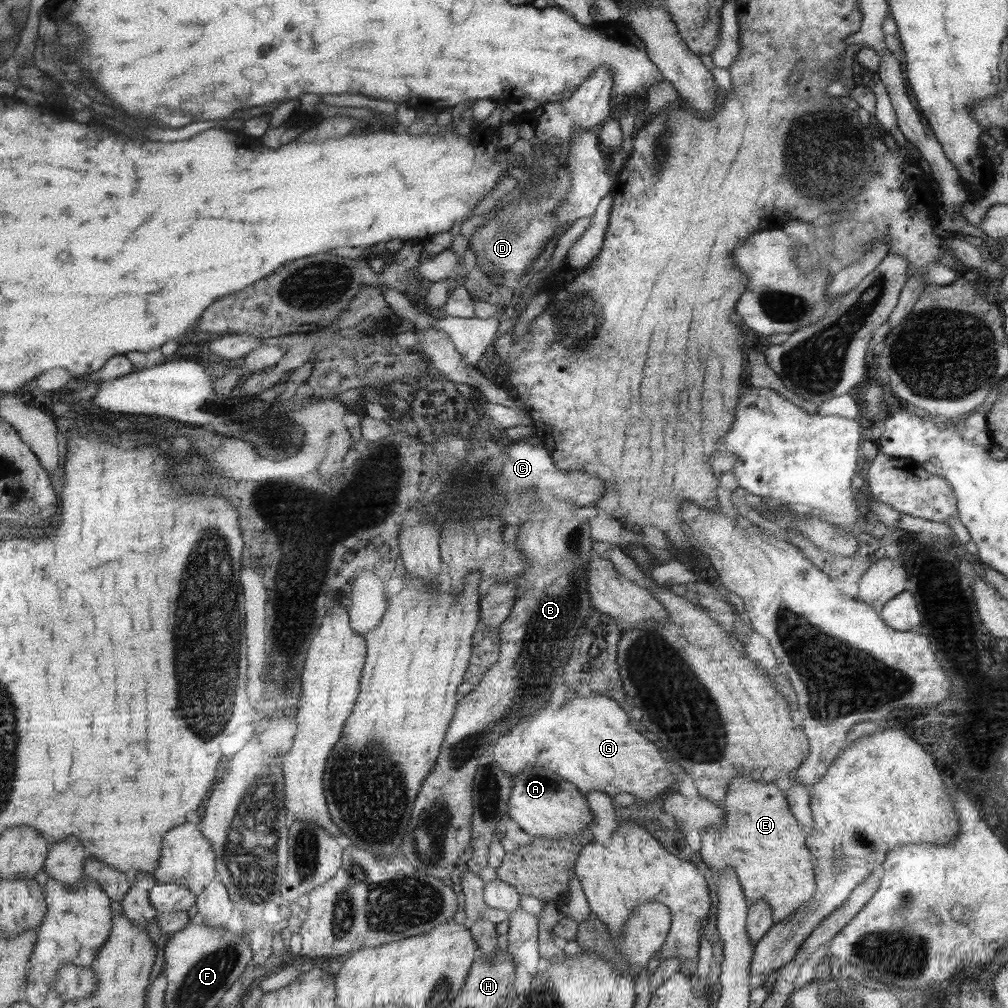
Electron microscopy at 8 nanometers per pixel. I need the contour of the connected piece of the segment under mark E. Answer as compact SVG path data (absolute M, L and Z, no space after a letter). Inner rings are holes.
M737 775L727 783L725 802L723 802L724 826L709 827L701 832L700 857L705 865L719 875L723 869L731 867L737 875L737 881L741 885L743 897L747 901L747 906L751 903L763 899L767 901L771 911L773 923L780 923L799 910L803 903L811 899L815 892L817 882L814 878L814 868L816 862L811 856L810 850L806 848L806 832L795 820L795 816L790 811L786 797L773 781L763 783L751 777L741 777Z

